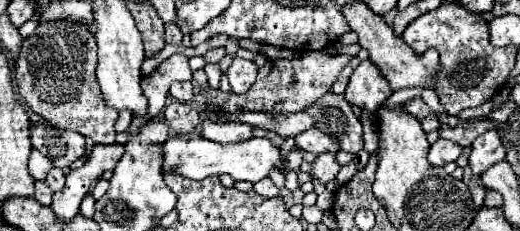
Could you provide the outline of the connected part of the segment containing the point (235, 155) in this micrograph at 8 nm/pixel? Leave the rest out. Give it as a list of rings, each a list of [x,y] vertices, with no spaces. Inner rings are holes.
[[[195,132],[177,134],[163,144],[163,154],[163,172],[177,172],[193,180],[229,174],[233,180],[247,180],[255,184],[261,178],[267,178],[273,168],[287,172],[287,160],[281,158],[281,150],[269,138],[253,138],[245,144],[217,144]]]

